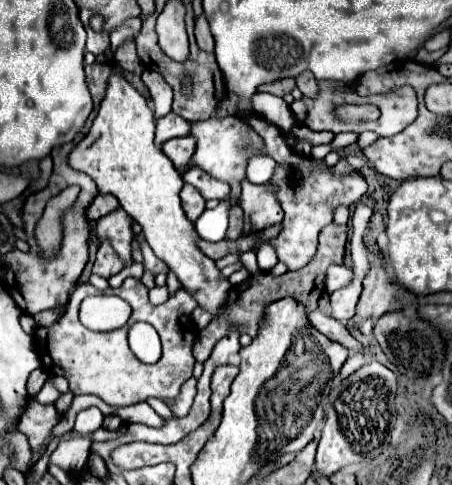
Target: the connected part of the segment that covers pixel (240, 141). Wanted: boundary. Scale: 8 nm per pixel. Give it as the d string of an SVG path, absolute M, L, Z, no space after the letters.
M228 116L224 120L216 120L216 118L208 118L204 122L194 122L192 124L192 136L196 136L196 152L192 156L192 162L196 166L200 166L204 172L208 172L210 176L228 182L232 186L232 196L240 196L240 182L244 180L244 166L248 162L248 158L258 152L258 148L262 146L262 138L254 132L254 130L246 130L250 128L248 124L244 124L238 116Z

